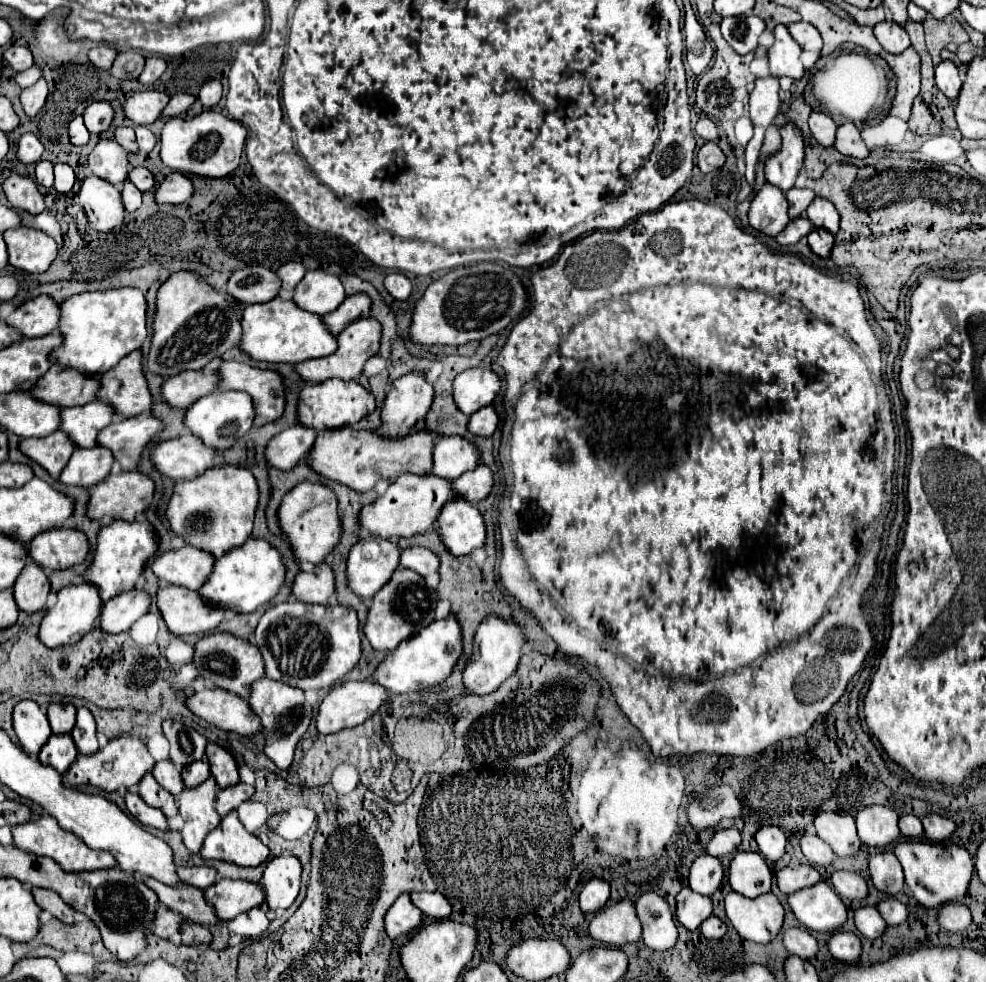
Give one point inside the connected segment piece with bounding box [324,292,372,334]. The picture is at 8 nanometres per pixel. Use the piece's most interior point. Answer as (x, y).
(357, 306)

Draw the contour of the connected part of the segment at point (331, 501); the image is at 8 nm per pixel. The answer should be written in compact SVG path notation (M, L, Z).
M302 482L294 486L282 500L278 508L278 518L282 530L288 534L294 556L298 562L320 564L324 558L336 548L342 536L342 522L338 514L338 498L336 494L318 482Z

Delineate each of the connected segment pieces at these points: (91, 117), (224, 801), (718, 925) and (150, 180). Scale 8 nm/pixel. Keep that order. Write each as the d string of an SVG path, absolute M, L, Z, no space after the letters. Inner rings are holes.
M106 100L92 102L84 112L86 128L92 134L102 134L104 130L108 130L108 126L112 124L112 118L114 118L114 110L112 110L112 104Z
M234 784L228 788L222 788L216 798L216 810L220 816L226 816L230 810L236 810L244 800L250 800L254 794L254 786L248 784Z
M710 916L710 918L700 926L700 932L702 932L702 936L706 936L706 938L718 940L718 938L722 938L722 936L726 934L726 924L724 924L720 918Z
M138 166L138 168L132 168L128 180L132 180L132 182L136 184L136 188L140 188L142 192L154 188L154 184L156 184L154 174L152 174L148 168L140 168L140 166Z

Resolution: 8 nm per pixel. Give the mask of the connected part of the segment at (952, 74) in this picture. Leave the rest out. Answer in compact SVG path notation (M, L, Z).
M942 60L936 66L936 84L944 92L946 98L950 98L950 100L956 100L958 98L962 80L960 80L960 74L958 74L958 68L954 66L954 62Z

